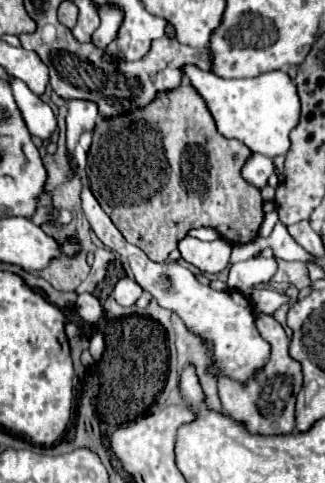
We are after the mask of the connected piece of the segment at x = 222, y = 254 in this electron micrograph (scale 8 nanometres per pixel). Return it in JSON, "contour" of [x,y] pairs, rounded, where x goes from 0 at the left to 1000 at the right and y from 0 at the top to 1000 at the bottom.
{"contour":[[[566,493],[548,501],[554,530],[603,551],[615,563],[665,567],[702,551],[714,509],[695,497],[658,497],[658,501],[622,501],[603,493]]]}

